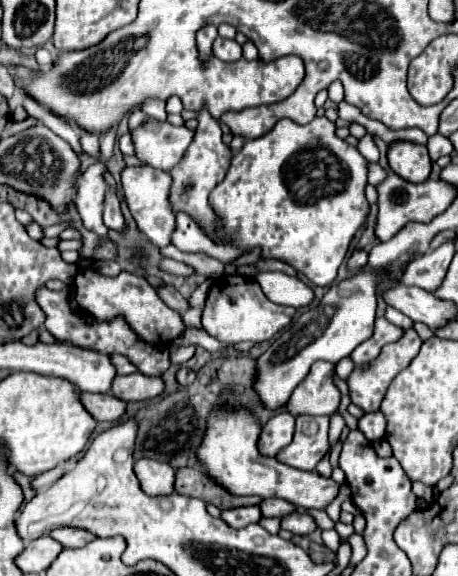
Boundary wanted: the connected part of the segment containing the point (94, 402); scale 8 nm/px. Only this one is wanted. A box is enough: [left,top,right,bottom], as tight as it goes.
[80,394,126,422]

